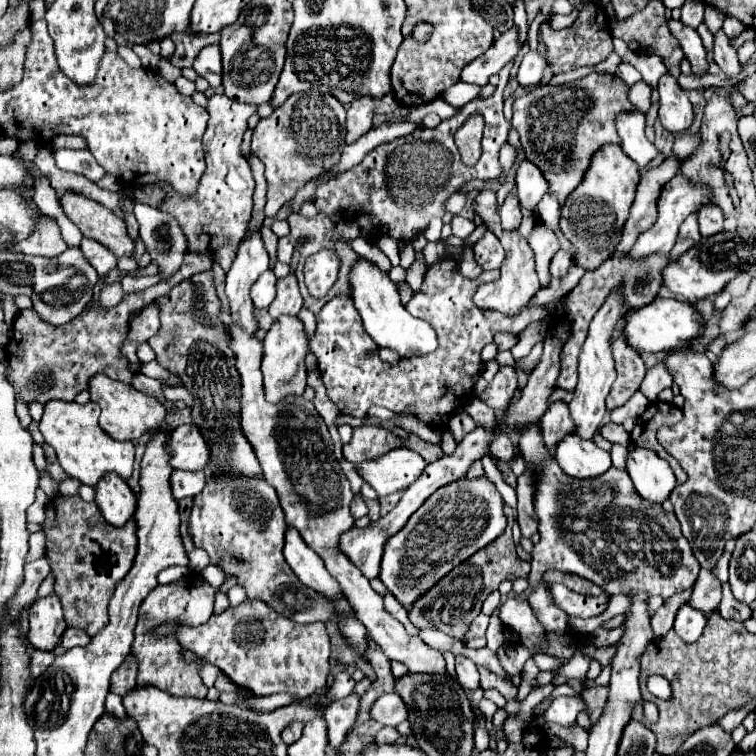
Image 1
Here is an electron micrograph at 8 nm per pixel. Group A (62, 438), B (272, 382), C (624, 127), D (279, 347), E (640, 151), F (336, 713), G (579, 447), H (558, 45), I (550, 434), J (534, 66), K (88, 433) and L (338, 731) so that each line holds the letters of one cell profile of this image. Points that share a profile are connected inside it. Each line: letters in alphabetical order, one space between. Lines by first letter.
A K
B D
C E
F L
G
H
I
J

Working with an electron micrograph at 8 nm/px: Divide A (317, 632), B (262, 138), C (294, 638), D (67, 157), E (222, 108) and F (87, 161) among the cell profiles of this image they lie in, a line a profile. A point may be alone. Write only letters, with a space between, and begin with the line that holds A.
A C
B
D F
E

